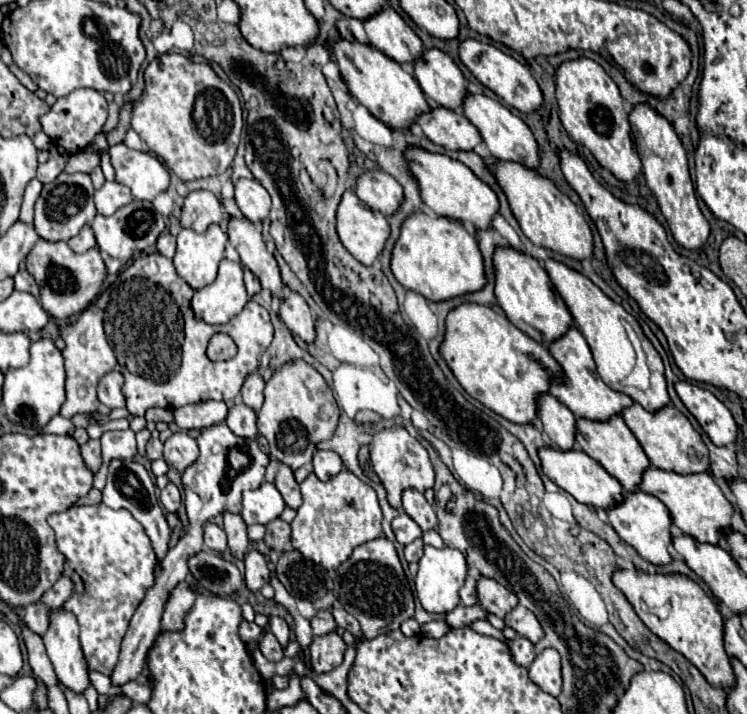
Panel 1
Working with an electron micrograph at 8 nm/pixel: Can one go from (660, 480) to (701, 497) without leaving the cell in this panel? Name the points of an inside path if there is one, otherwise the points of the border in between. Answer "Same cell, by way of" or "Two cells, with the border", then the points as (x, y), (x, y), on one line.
Same cell, by way of (698, 498)

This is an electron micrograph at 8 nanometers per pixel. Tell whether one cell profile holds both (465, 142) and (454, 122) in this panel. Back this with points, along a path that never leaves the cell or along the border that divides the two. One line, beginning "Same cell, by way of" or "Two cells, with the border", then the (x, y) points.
Same cell, by way of (457, 132)

